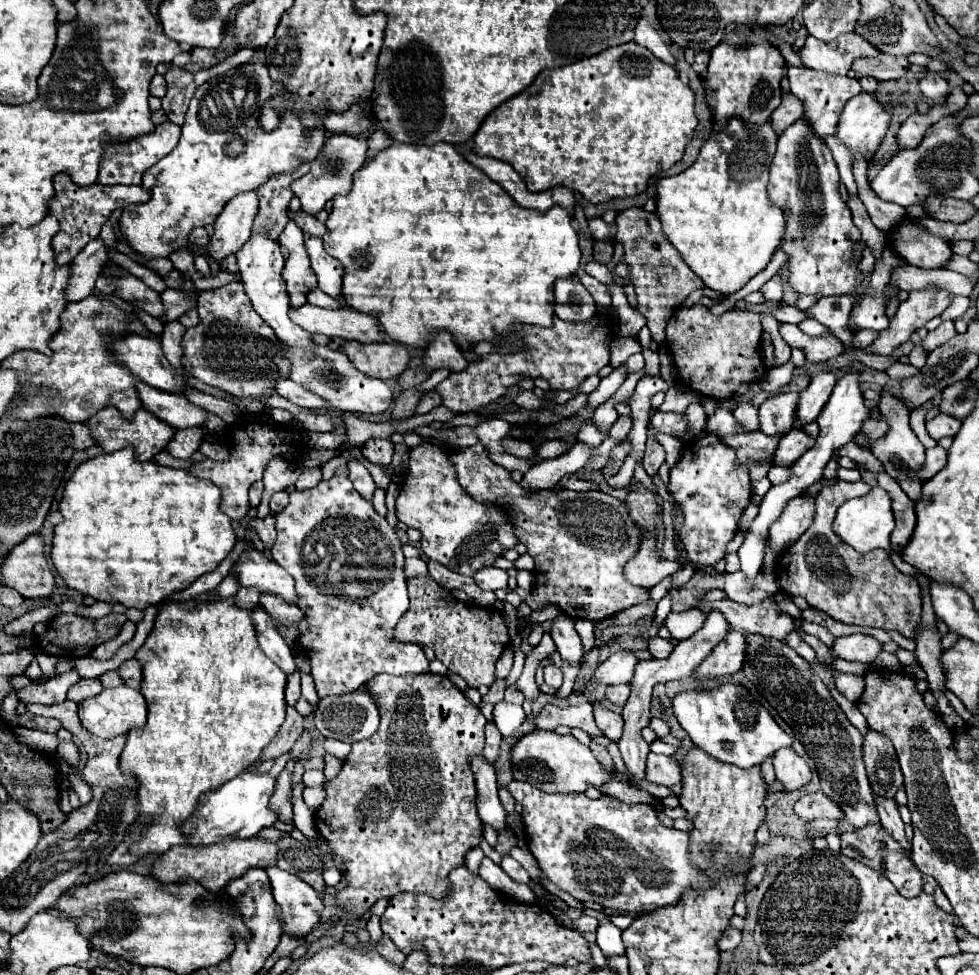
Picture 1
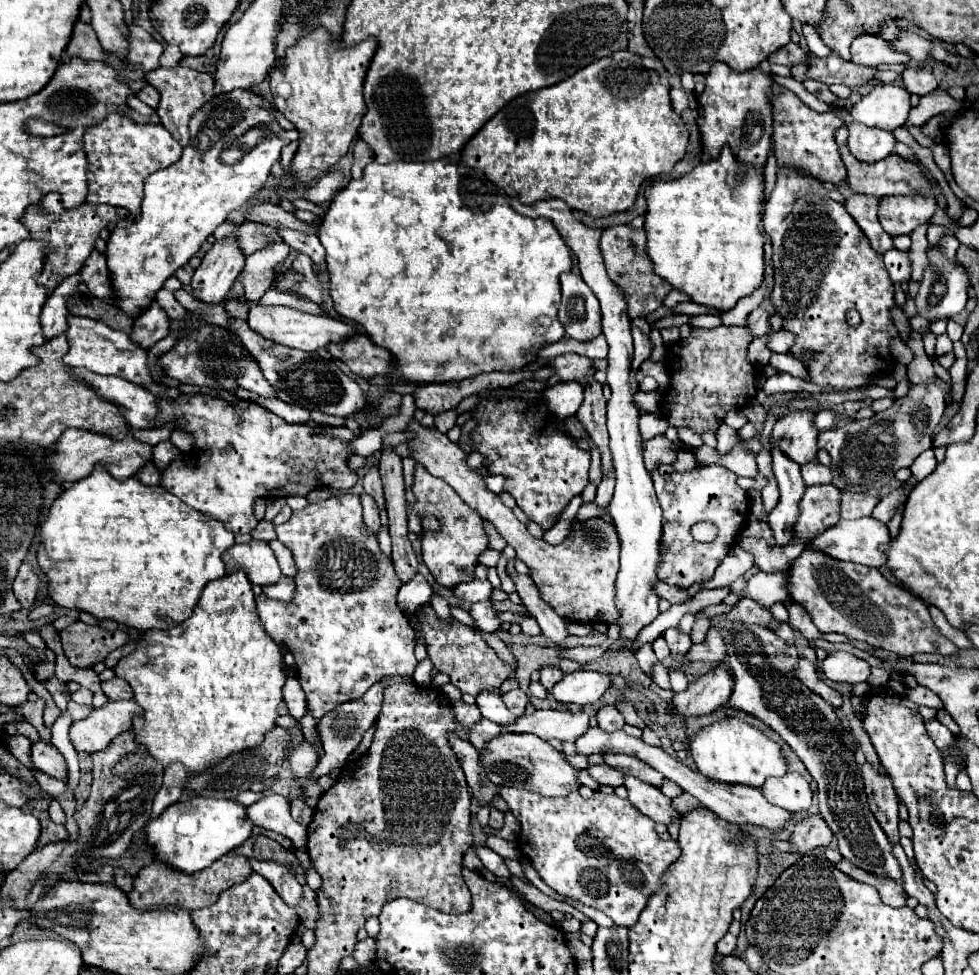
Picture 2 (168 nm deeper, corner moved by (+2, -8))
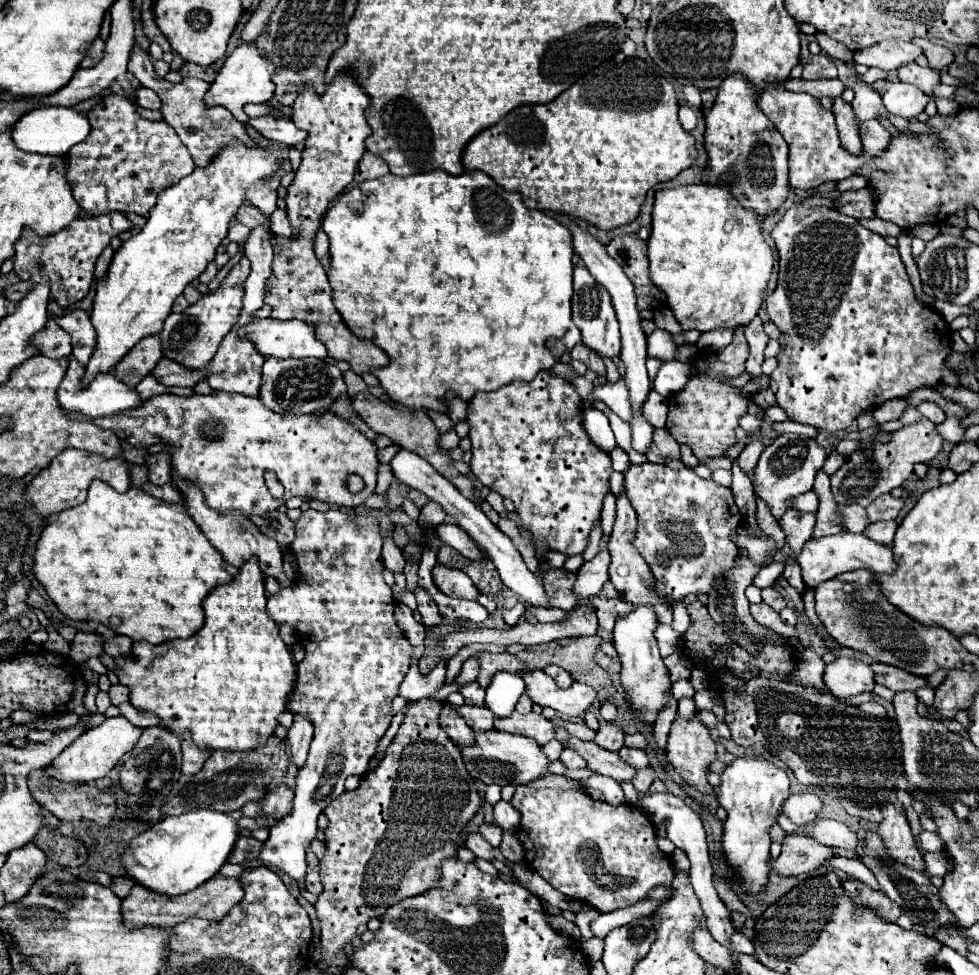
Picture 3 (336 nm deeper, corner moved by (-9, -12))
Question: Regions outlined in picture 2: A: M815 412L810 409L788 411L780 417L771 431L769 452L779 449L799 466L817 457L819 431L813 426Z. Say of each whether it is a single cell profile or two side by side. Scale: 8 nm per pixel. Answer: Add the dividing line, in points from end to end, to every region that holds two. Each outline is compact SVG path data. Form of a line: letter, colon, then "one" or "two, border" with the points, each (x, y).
A: one

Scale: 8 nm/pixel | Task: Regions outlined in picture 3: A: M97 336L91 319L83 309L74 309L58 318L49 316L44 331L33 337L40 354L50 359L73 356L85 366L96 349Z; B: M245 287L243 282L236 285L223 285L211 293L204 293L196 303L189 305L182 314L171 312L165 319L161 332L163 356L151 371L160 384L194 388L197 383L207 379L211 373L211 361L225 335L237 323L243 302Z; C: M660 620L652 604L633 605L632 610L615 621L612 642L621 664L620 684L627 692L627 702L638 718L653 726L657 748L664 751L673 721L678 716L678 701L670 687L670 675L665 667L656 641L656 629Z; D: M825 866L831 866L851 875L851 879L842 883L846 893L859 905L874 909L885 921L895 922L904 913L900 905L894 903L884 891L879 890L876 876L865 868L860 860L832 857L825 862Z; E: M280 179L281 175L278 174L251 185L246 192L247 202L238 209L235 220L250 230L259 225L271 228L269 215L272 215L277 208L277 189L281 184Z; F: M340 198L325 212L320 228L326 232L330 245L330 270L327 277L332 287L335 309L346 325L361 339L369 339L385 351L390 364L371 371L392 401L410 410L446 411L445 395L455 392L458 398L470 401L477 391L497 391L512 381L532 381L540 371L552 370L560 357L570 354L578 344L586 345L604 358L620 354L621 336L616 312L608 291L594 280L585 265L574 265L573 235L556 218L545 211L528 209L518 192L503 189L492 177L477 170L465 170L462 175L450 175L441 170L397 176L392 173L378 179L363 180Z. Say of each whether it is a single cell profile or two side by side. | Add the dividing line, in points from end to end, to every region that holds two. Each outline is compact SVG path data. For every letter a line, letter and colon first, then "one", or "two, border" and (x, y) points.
A: two, border (56, 319), (56, 322), (70, 338), (72, 345), (71, 355)
B: two, border (163, 356), (173, 359), (187, 368), (201, 368), (209, 363)
C: two, border (669, 689), (666, 692), (666, 703), (658, 711), (652, 723), (653, 725)
D: two, border (852, 878), (855, 877), (866, 882), (878, 890)
E: two, border (247, 202), (249, 201), (268, 216)
F: two, border (575, 265), (572, 269), (570, 314), (571, 320), (580, 332), (583, 343)

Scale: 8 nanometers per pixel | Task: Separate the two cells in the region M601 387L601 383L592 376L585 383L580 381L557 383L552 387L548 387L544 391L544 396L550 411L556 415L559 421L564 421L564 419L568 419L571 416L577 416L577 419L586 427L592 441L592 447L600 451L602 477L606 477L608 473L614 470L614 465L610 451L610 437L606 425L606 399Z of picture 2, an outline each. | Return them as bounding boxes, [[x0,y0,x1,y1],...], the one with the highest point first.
[[576,376,614,477],[544,381,584,421]]

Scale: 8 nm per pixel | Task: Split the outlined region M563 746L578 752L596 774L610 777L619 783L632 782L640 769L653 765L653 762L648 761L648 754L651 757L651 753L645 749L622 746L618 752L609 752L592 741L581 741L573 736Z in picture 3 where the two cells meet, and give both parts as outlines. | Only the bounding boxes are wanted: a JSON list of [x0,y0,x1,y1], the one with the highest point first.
[[563,737,638,783],[617,746,653,770]]

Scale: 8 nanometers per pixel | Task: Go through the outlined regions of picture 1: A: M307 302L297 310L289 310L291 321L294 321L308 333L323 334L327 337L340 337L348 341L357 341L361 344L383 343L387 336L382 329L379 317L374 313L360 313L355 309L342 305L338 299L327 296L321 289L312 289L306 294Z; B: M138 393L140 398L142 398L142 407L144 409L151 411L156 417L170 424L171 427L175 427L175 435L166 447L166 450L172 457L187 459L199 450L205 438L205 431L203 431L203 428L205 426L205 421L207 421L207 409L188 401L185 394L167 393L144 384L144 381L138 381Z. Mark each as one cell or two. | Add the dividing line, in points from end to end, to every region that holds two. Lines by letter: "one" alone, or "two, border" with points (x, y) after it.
A: two, border (307, 302), (325, 308), (341, 308), (344, 306)
B: two, border (203, 426), (196, 425), (175, 430)

